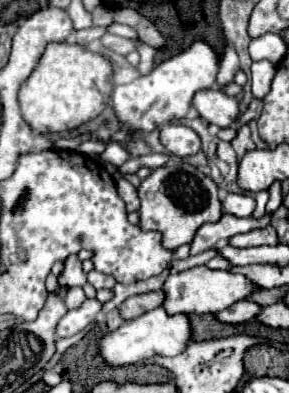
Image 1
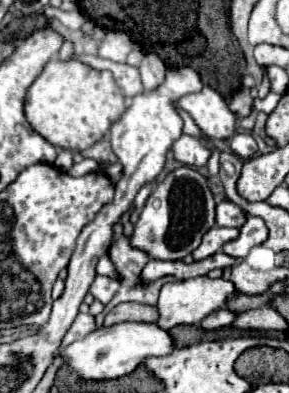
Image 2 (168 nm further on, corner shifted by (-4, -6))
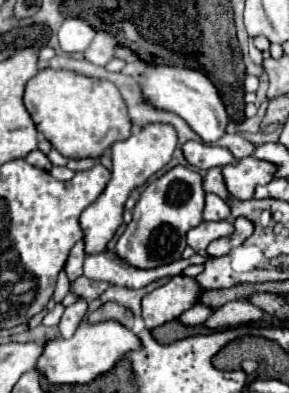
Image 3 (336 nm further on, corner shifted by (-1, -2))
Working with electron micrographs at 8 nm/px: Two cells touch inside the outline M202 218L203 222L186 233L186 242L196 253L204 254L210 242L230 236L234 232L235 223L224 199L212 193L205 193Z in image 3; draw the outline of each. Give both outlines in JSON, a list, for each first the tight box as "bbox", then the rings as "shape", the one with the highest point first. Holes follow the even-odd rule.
[{"bbox":[202,193,232,221],"shape":[[[205,193],[205,206],[204,211],[202,211],[202,218],[203,221],[232,220],[230,208],[224,202],[224,199],[212,193]]]},{"bbox":[186,220,234,253],"shape":[[[234,220],[203,221],[186,233],[187,246],[191,246],[196,253],[205,253],[210,242],[225,238],[234,232]]]}]

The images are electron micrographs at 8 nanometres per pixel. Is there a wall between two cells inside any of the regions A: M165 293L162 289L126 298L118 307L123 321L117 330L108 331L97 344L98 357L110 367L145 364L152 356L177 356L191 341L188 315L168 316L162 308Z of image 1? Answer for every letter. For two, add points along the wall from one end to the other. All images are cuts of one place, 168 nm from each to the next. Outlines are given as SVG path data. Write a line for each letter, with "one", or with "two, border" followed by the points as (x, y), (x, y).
A: two, border (161, 307), (157, 306), (149, 309), (123, 322)

